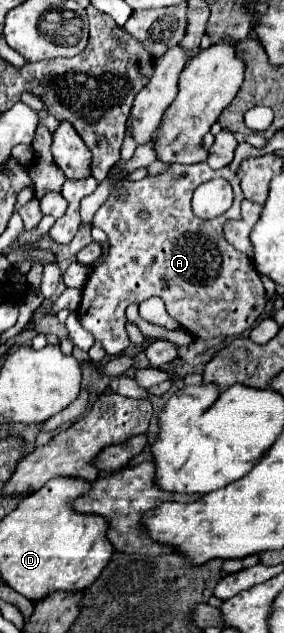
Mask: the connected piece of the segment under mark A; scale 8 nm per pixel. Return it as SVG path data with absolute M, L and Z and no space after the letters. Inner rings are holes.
M205 162L193 166L173 164L163 174L145 176L139 182L123 180L123 186L129 190L125 196L127 200L115 200L111 194L93 216L93 226L109 236L111 248L85 284L83 300L75 312L81 326L95 336L109 356L121 354L129 344L125 308L133 302L139 304L159 296L163 298L169 316L193 338L209 340L217 336L239 336L249 330L267 304L267 292L251 258L235 250L223 236L223 224L229 218L239 216L243 200L235 172L229 172L227 168L213 170ZM219 176L227 178L233 186L233 206L219 218L199 220L191 210L193 192L203 182ZM141 210L147 210L151 218L139 220L137 214Z

